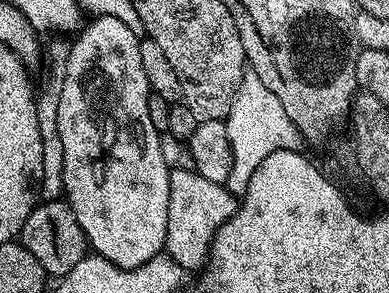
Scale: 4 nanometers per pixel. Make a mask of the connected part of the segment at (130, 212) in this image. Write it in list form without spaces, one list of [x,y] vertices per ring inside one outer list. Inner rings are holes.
[[[96,16],[90,22],[92,24],[89,26],[87,24],[74,37],[76,40],[73,40],[71,44],[67,69],[63,75],[63,88],[59,92],[57,102],[57,130],[61,134],[61,150],[63,151],[63,191],[73,214],[77,214],[77,222],[81,222],[81,230],[85,234],[90,251],[94,255],[113,262],[113,266],[118,268],[136,268],[145,266],[145,262],[149,262],[149,258],[158,256],[164,251],[166,223],[169,222],[169,190],[172,169],[169,165],[167,166],[167,160],[163,157],[163,144],[159,141],[162,140],[161,133],[155,129],[153,122],[149,122],[147,97],[151,95],[152,91],[145,78],[145,69],[141,67],[140,37],[137,35],[136,29],[112,16]]]

